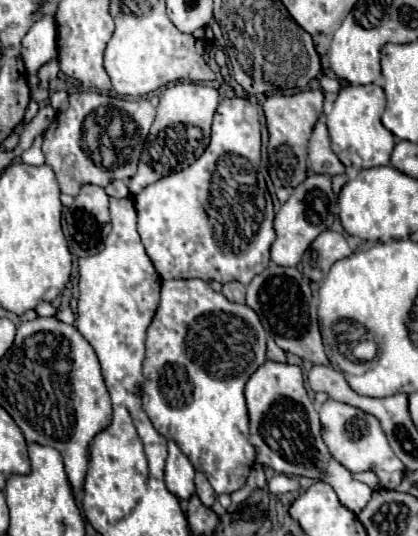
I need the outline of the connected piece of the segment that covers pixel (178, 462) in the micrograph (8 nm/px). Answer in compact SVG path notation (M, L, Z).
M168 441L168 459L164 469L166 487L178 499L190 499L194 495L194 467L192 463L180 453L174 441Z

